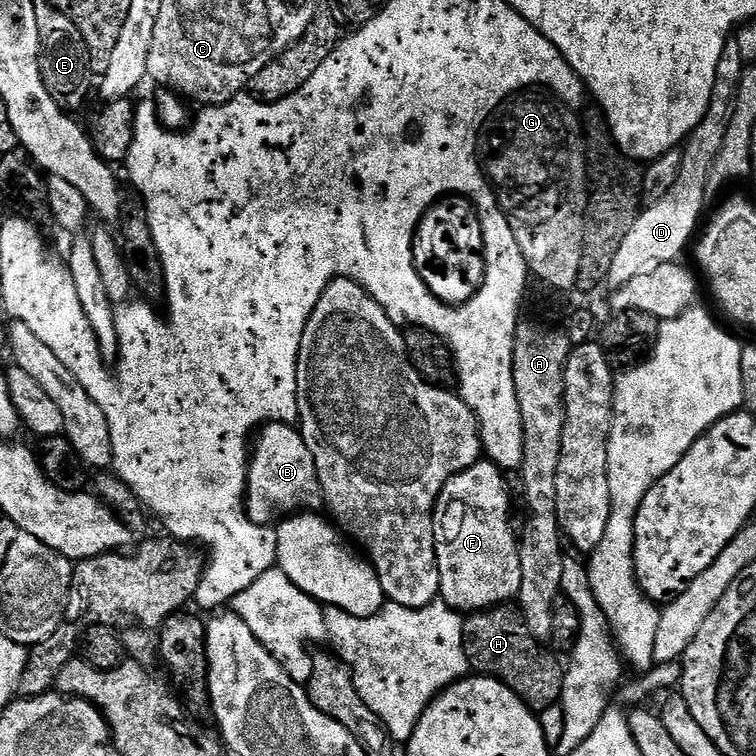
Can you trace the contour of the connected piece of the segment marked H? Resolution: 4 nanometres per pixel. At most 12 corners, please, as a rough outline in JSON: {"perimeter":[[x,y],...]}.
{"perimeter":[[515,607],[464,620],[469,665],[533,713],[560,703],[565,665]]}

